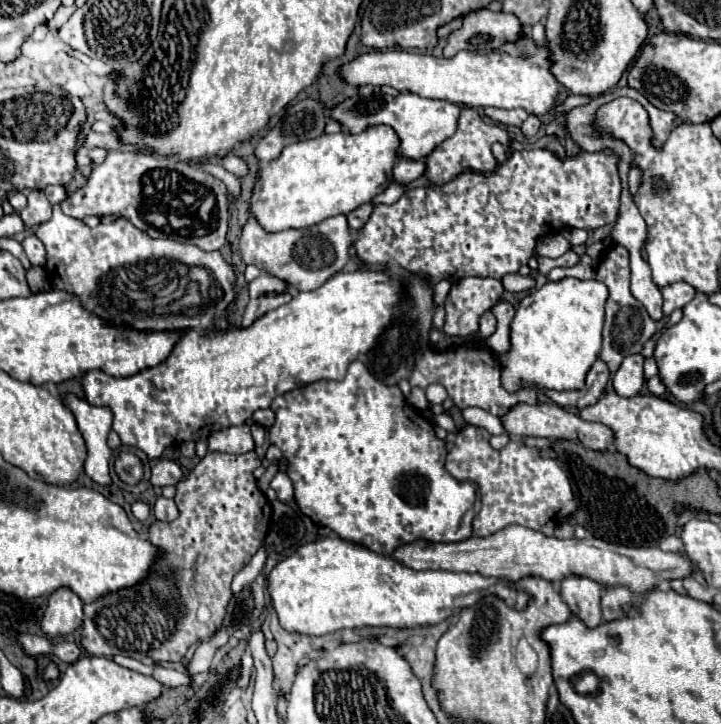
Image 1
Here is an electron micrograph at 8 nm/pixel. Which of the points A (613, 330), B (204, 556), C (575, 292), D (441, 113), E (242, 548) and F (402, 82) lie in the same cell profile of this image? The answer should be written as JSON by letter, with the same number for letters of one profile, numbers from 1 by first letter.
{"A":1,"B":2,"C":3,"D":4,"E":2,"F":5}

